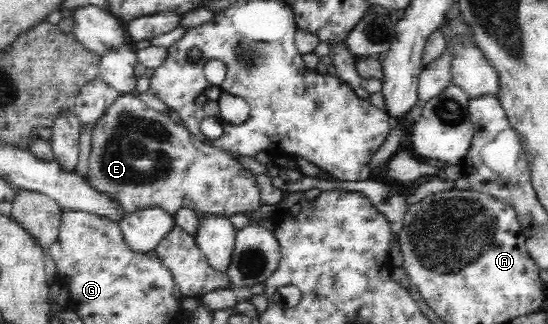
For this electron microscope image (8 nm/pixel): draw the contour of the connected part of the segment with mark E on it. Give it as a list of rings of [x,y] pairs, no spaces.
[[[119,95],[99,122],[95,122],[92,136],[88,156],[89,183],[95,190],[109,195],[122,208],[124,218],[148,207],[158,207],[174,219],[181,208],[193,210],[201,217],[209,214],[230,218],[248,211],[259,211],[263,206],[254,175],[237,159],[222,149],[200,142],[175,116],[163,116],[135,95]]]

